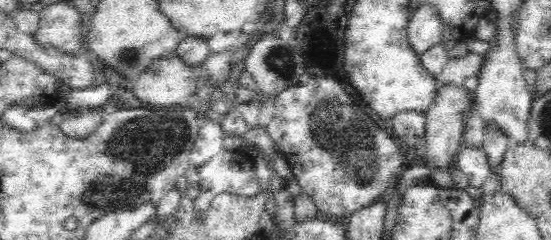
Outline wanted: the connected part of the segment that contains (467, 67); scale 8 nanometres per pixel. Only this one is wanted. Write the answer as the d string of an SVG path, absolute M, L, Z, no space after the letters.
M468 52L460 58L449 58L445 69L436 79L436 87L461 87L465 84L465 79L477 76L482 68L484 57Z

